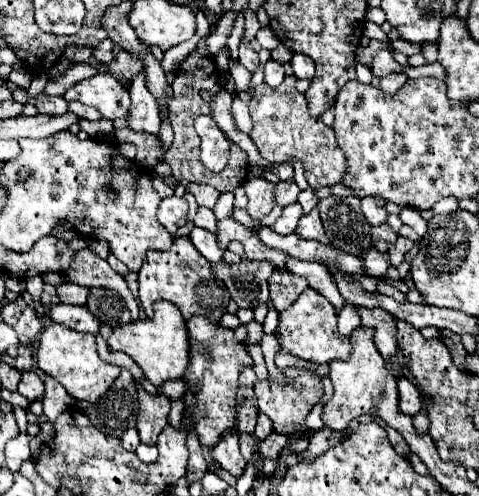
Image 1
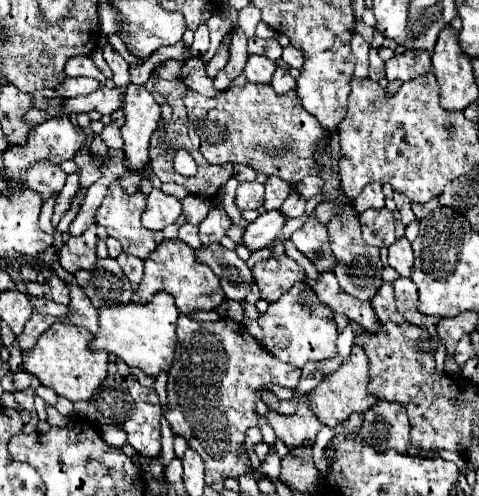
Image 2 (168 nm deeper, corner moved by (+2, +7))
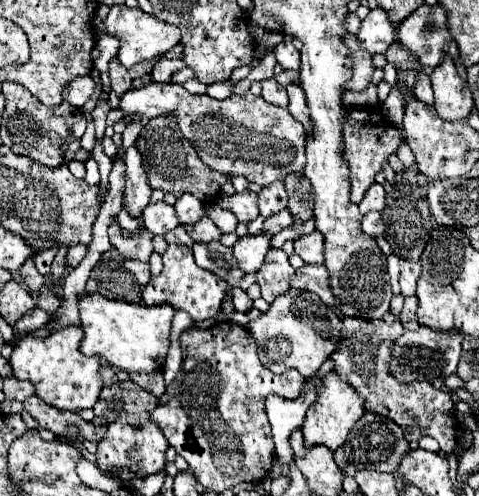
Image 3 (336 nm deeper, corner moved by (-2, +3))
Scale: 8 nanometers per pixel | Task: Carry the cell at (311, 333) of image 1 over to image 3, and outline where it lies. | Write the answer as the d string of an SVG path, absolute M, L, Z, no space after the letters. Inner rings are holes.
M290 289L270 305L266 313L246 325L256 339L258 357L272 373L284 373L286 369L298 369L302 377L310 379L320 365L332 355L342 337L342 319L336 309L330 309L308 291Z

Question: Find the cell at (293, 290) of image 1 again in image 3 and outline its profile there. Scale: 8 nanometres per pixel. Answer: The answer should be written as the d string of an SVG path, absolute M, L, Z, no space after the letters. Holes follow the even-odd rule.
M270 249L260 271L256 273L256 281L262 287L262 297L272 303L276 297L284 295L290 285L288 277L292 277L294 267L288 263L288 255L282 249Z

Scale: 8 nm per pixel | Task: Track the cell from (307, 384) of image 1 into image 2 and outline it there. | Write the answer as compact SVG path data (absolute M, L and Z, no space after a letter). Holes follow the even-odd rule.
M308 395L298 397L296 413L284 415L274 409L268 409L268 421L276 433L278 439L282 439L288 449L294 449L296 445L304 443L306 439L314 441L316 433L320 431L320 421L310 409L310 399Z

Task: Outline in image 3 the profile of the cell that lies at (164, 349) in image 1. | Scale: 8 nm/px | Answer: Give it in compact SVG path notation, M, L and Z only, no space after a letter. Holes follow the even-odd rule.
M84 293L78 299L80 327L84 329L84 339L80 351L84 355L96 355L106 359L112 367L136 373L152 373L162 369L168 351L170 323L174 309L170 305L160 307L140 307L132 303L112 301L100 293Z

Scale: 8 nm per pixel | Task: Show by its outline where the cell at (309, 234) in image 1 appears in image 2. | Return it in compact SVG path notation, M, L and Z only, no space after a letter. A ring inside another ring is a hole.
M308 215L306 223L292 233L292 243L296 245L298 251L302 251L320 273L324 271L334 271L336 267L336 257L330 249L330 239L328 231L324 225L314 215Z

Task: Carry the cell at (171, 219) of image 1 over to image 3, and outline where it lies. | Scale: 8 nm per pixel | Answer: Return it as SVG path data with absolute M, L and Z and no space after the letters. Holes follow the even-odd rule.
M156 203L156 205L148 205L142 213L144 219L144 227L152 233L152 235L164 235L166 231L174 229L180 225L176 211L172 205L166 203Z

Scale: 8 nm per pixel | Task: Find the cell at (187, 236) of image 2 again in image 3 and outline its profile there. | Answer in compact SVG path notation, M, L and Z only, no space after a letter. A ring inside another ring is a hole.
M178 225L178 227L172 229L172 231L168 231L164 237L166 237L168 243L180 243L180 245L188 245L188 247L194 243L192 237L186 233L186 229L184 229L182 225Z

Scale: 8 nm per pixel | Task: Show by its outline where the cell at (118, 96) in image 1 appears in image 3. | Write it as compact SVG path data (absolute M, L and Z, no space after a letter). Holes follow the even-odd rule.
M86 75L86 77L76 77L76 79L72 79L72 81L64 87L62 97L64 97L70 105L82 109L84 103L92 97L92 93L94 93L94 81L92 81L90 75Z

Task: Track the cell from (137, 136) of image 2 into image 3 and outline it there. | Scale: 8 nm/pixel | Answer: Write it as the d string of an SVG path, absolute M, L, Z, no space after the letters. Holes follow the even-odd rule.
M136 145L128 147L126 155L126 189L124 189L124 207L130 213L130 217L138 219L144 211L144 207L150 201L150 185L146 181L146 173L142 167L142 157L136 149Z

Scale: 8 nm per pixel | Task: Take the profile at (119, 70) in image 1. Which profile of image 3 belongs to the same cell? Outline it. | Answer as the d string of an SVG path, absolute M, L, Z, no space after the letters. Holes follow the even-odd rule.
M116 59L110 61L110 81L112 81L112 91L118 97L122 97L132 87L132 79L128 75L128 69L124 69Z

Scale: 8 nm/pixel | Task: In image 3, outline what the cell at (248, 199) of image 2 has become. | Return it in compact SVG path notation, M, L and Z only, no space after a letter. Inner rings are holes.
M252 191L234 193L234 195L220 195L218 205L226 211L232 211L240 223L248 223L258 217L256 193L252 193Z

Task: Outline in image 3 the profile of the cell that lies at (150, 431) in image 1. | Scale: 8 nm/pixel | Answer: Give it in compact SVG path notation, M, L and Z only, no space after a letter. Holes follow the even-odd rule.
M120 381L122 391L122 403L124 409L116 421L108 425L108 433L98 443L96 451L96 465L102 473L116 473L118 469L130 469L134 477L144 479L148 475L160 473L166 465L166 449L168 441L164 439L162 431L150 421L150 411L158 405L158 397L152 397L152 393L140 389L136 383Z

